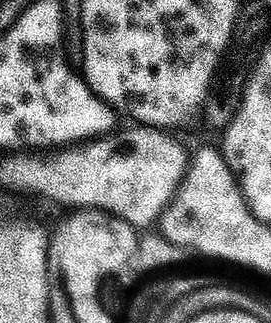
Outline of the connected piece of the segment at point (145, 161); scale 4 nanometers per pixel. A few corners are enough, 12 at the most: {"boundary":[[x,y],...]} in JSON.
{"boundary":[[163,128],[58,153],[51,190],[142,228],[189,169]]}

